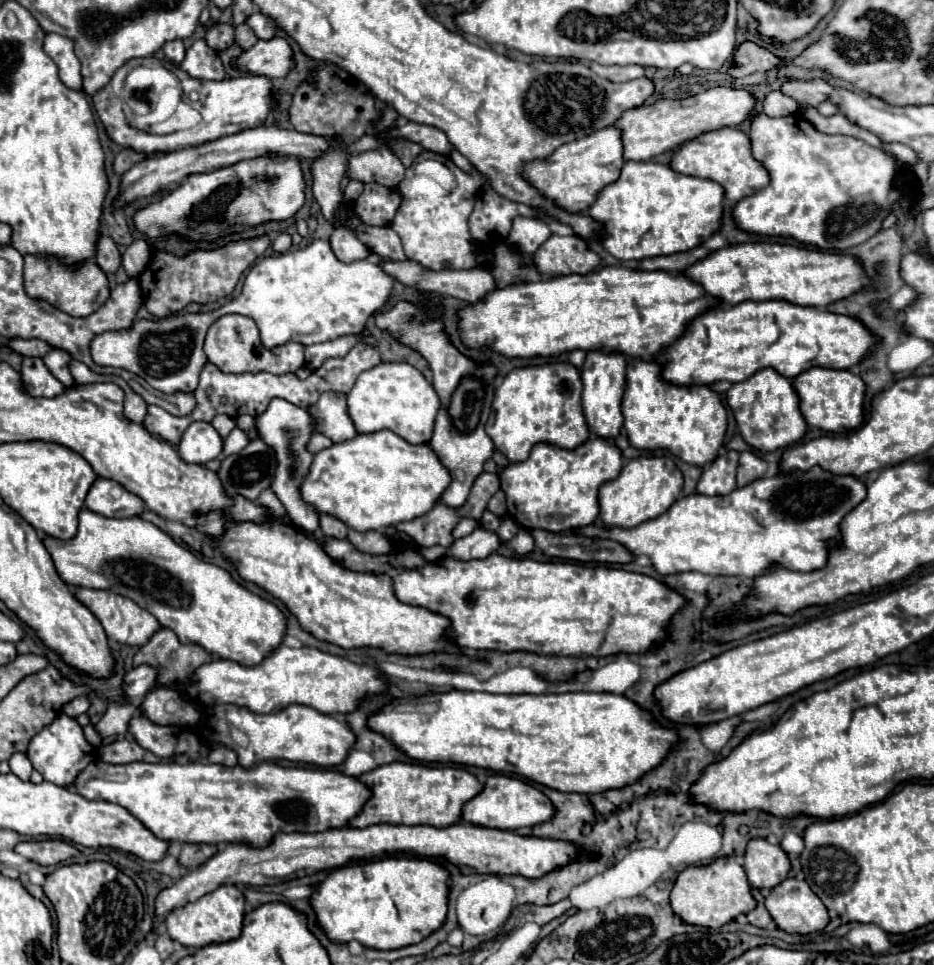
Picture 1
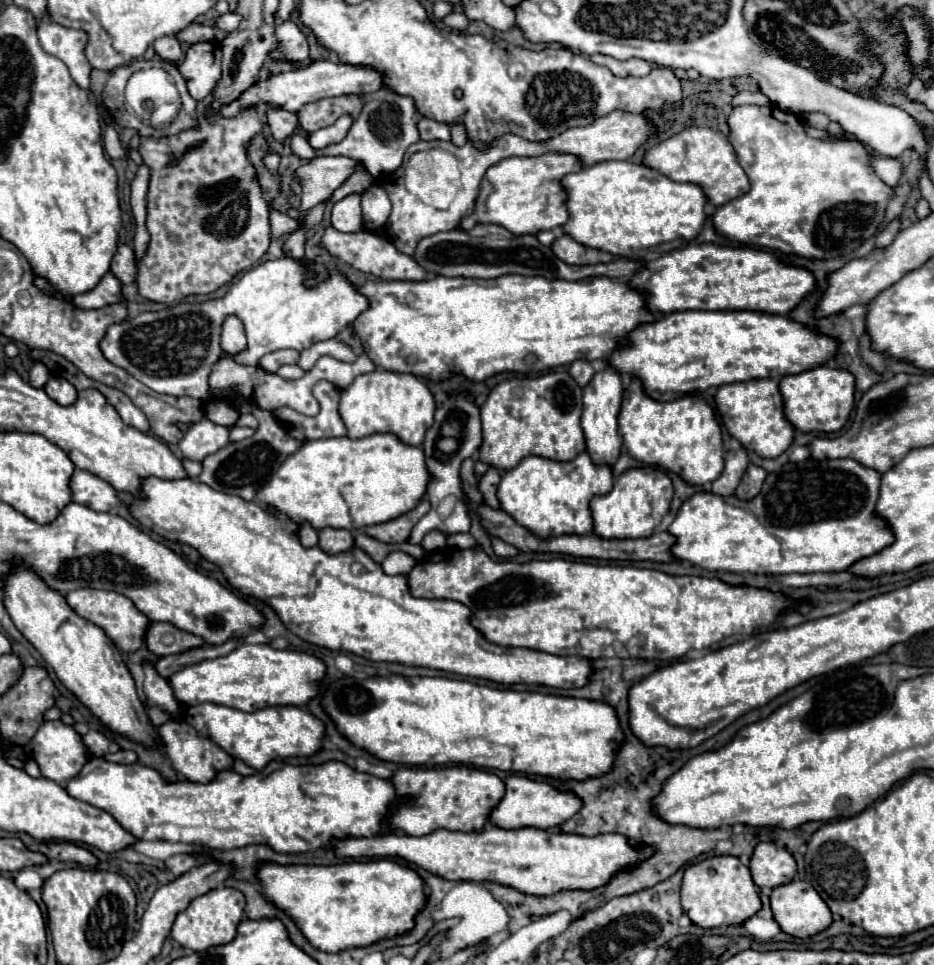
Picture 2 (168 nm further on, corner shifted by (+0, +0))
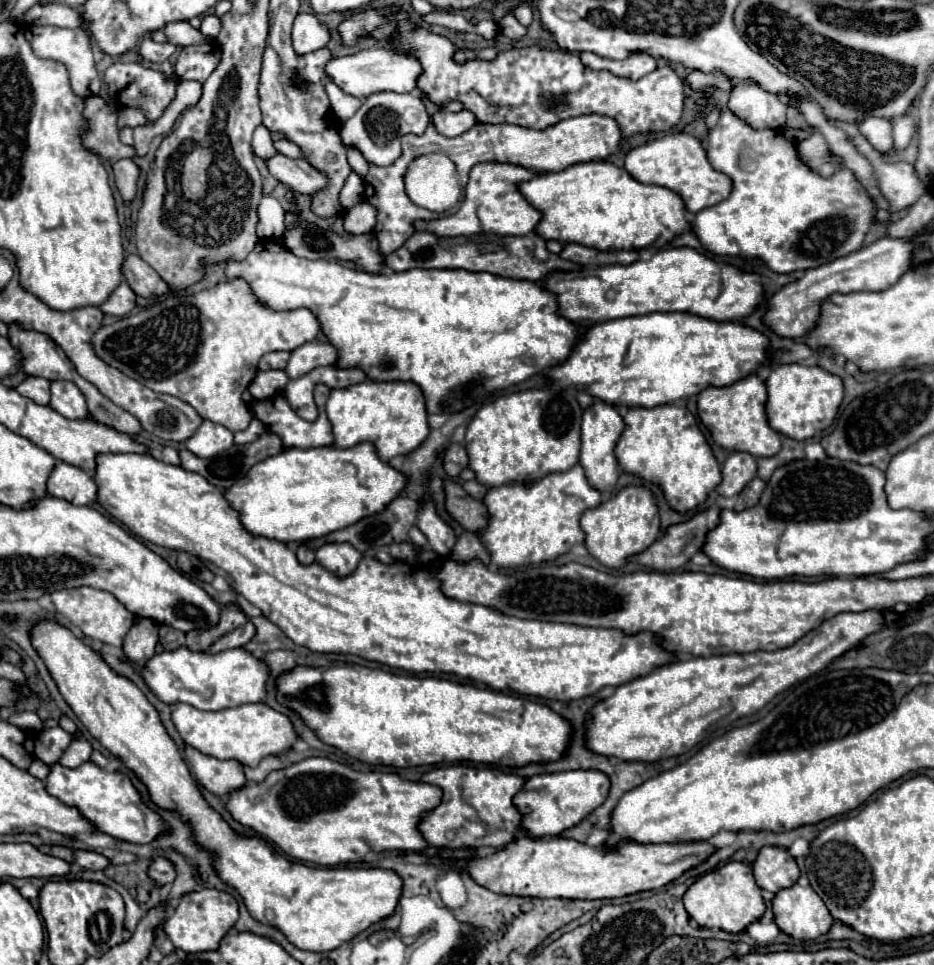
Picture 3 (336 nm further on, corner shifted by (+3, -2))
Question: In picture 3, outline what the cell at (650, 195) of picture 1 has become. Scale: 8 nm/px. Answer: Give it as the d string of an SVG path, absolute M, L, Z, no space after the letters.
M583 162L583 164L573 164L561 172L537 174L527 182L519 182L517 190L535 210L541 212L541 220L535 232L545 240L557 240L561 244L577 242L607 252L641 250L641 248L649 248L649 244L653 244L661 234L671 232L673 236L679 236L689 226L685 218L685 204L679 194L661 186L641 184L633 176L629 176L623 168L617 168L611 162Z

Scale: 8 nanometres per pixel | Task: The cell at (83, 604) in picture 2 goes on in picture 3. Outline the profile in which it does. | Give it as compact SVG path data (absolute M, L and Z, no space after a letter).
M91 586L57 590L51 594L51 602L55 604L57 614L61 614L69 626L79 628L87 638L93 638L111 646L123 646L123 638L129 632L131 624L135 622L135 616L123 604L119 604L115 596Z

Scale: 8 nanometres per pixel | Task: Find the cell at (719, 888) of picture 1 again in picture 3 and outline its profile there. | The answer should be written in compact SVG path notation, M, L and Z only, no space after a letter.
M729 862L705 876L701 876L683 896L685 910L703 928L719 928L731 934L743 932L749 924L757 922L765 914L765 902L761 888L755 884L753 870L743 862Z

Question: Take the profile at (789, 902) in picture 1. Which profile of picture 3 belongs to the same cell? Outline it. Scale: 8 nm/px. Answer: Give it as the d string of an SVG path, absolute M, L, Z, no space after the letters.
M793 884L791 888L783 888L775 894L773 898L773 914L775 914L775 922L777 926L797 938L797 940L813 940L813 938L819 938L821 934L825 934L831 926L833 926L833 918L831 914L827 912L827 906L823 904L823 900L819 898L819 894L807 886L799 886L799 884Z

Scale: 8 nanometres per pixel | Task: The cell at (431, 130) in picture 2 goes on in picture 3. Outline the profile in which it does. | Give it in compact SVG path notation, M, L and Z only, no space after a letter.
M441 110L431 120L443 136L459 136L459 134L467 132L469 128L473 128L477 124L475 114L469 112L469 110L461 110L461 112L455 112L455 114Z

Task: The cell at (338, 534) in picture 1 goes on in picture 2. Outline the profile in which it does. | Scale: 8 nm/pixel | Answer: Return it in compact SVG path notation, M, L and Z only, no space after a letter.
M322 528L318 532L318 536L320 536L318 546L322 546L322 550L330 550L330 554L338 554L338 552L350 550L354 546L354 536L350 530Z

